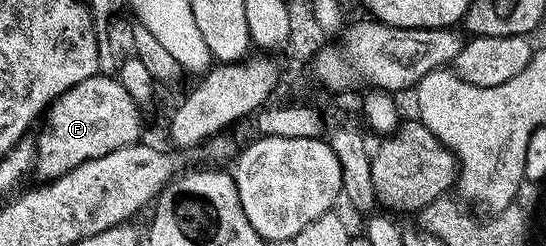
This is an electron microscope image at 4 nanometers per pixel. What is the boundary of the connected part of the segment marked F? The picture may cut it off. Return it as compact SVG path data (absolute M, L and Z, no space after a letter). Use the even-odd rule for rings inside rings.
M103 76L85 79L51 102L45 115L47 126L35 141L34 176L47 183L56 181L89 159L109 155L109 151L117 151L140 140L139 132L143 129L143 121L139 118L140 102L134 101L129 91L125 91L118 76Z

